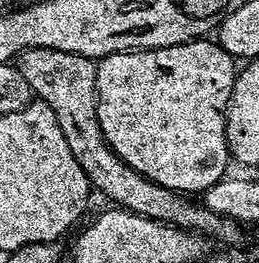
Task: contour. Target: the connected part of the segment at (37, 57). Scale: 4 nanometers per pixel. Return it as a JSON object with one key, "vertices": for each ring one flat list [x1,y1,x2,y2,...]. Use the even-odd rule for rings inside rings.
{"vertices":[[46,47,27,49,18,58,18,68,26,75,29,90,39,100,45,101,66,135,66,144,74,155,78,167,86,171,86,179,93,190,104,197,109,197,113,206,128,209,146,219,161,221,179,229,188,229,205,238,213,237,216,241,228,245,240,237,241,222,210,211,199,200,188,195,181,195,175,189,167,189,151,181,146,175,134,171,120,158,104,140,102,127,96,118,98,95,96,94,96,61,70,51,54,51]]}

